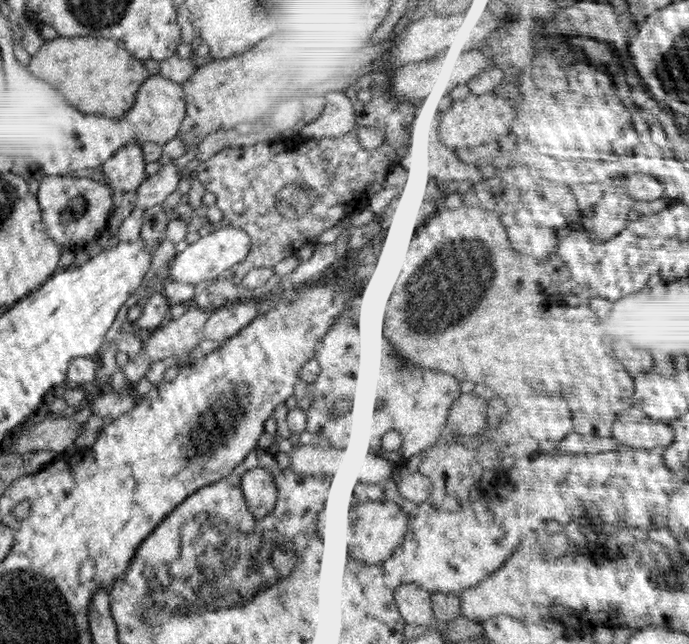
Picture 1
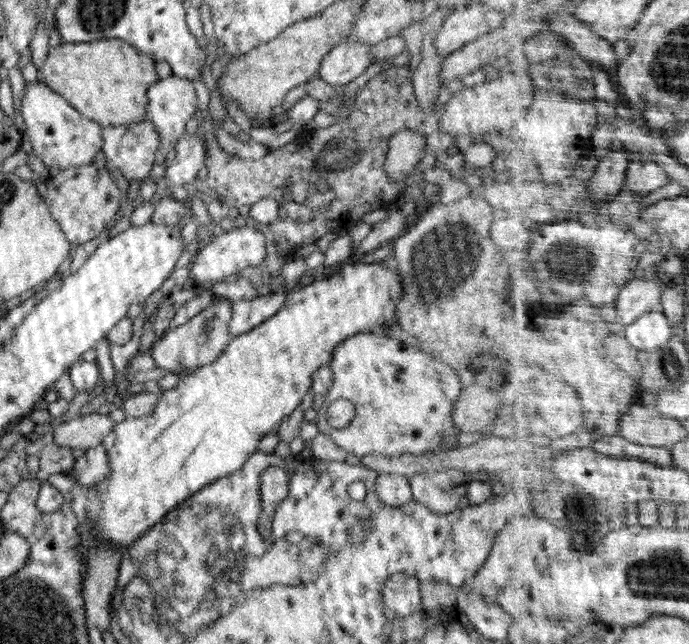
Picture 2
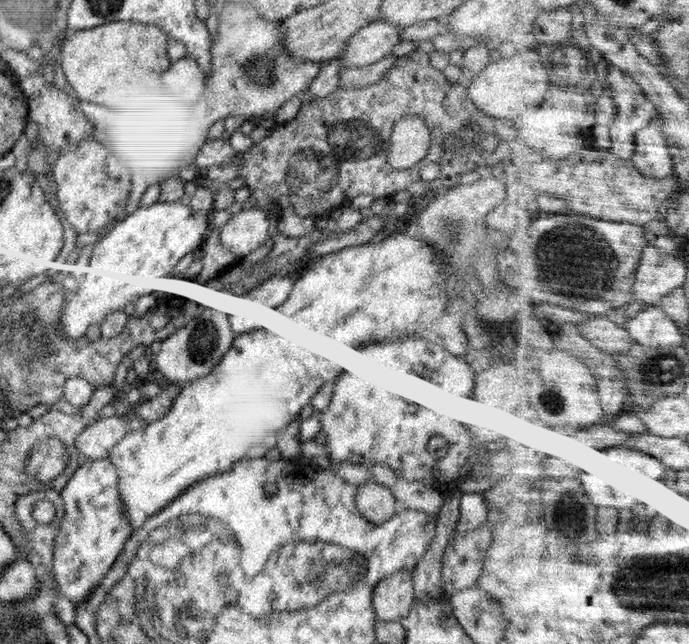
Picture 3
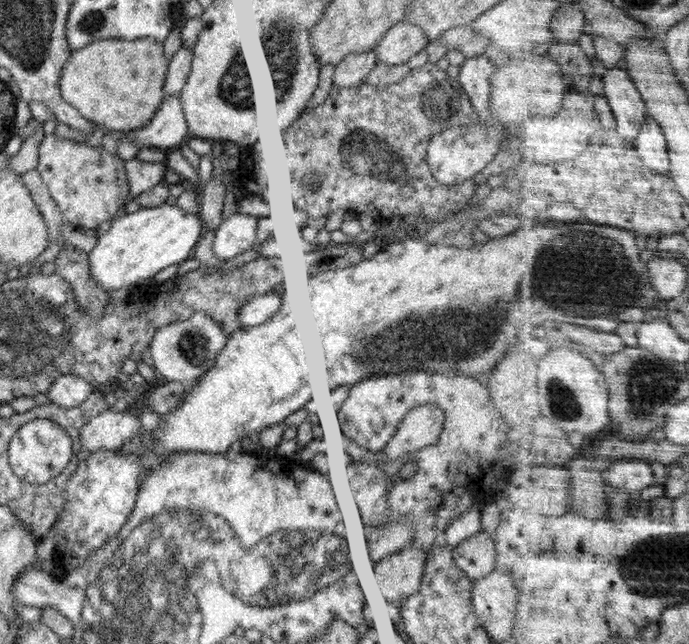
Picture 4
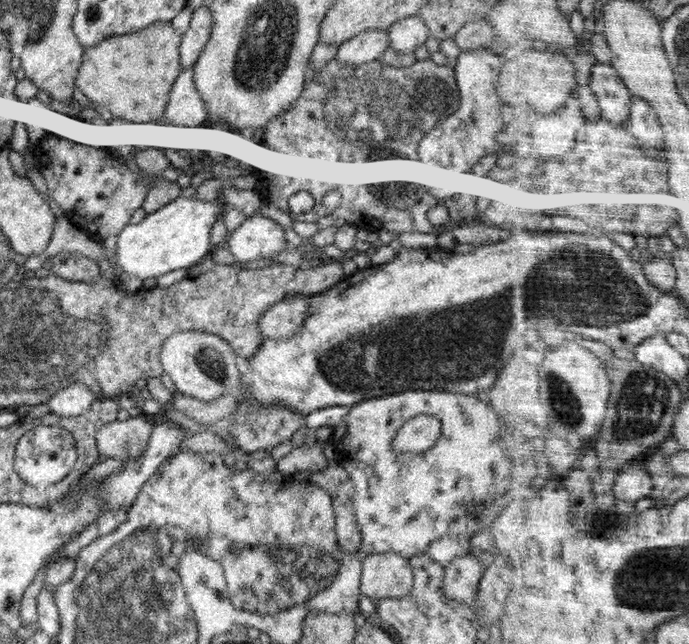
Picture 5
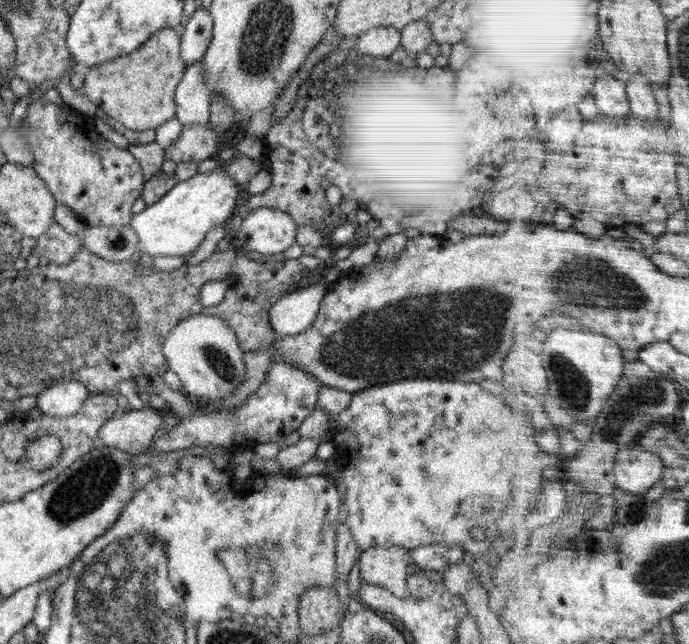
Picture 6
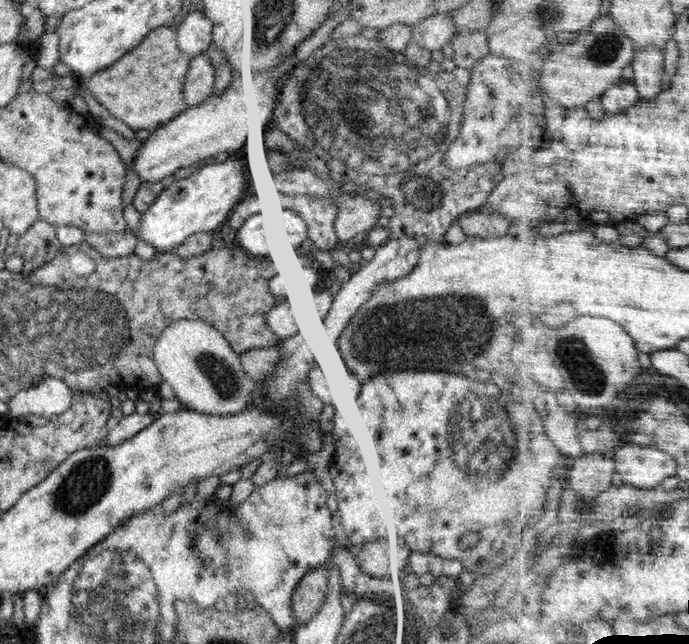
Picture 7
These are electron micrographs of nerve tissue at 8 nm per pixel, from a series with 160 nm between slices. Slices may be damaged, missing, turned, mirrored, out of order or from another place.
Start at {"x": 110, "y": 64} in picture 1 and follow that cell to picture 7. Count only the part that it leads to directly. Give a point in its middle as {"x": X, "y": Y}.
{"x": 145, "y": 90}

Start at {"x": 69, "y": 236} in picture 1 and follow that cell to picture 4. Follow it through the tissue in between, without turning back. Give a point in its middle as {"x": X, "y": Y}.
{"x": 90, "y": 185}

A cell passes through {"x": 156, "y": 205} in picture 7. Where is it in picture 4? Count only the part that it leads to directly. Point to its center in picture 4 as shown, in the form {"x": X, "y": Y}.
{"x": 139, "y": 245}

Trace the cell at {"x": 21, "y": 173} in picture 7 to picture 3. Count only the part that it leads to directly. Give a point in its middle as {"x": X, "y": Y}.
{"x": 13, "y": 233}

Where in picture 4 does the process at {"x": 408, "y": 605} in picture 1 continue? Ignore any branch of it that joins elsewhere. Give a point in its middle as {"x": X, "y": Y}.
{"x": 396, "y": 576}

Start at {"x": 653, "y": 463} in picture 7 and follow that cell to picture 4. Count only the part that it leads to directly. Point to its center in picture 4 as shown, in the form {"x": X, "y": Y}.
{"x": 629, "y": 475}

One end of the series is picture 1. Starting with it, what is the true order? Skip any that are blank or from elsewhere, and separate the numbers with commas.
1, 2, 3, 4, 5, 6, 7

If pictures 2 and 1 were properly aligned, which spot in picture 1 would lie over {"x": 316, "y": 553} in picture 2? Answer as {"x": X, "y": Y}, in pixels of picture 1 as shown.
{"x": 305, "y": 550}

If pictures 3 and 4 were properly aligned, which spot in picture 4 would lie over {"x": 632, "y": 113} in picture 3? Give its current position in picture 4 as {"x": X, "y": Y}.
{"x": 638, "y": 121}

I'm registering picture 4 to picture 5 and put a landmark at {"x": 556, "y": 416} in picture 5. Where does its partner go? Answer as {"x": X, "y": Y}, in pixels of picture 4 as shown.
{"x": 562, "y": 406}

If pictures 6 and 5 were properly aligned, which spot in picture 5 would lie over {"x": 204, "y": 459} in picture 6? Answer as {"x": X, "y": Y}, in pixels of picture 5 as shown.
{"x": 203, "y": 467}

